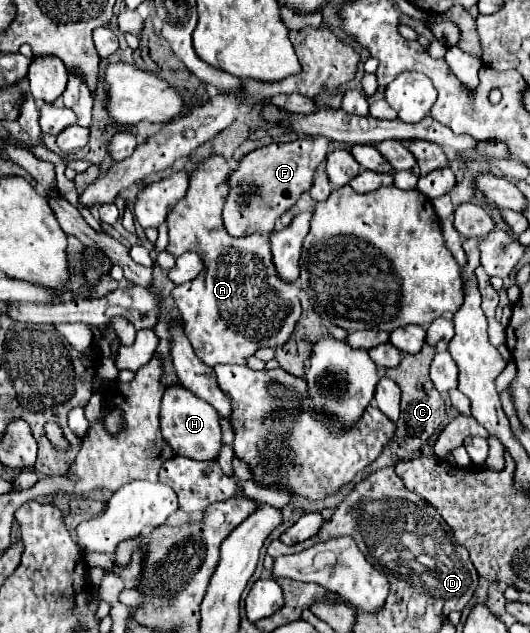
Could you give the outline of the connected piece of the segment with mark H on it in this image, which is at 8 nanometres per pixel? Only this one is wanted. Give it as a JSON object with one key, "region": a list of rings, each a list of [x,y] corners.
{"region":[[[167,387],[161,403],[161,433],[177,455],[195,461],[217,461],[221,449],[219,413],[207,403],[189,393],[185,387]]]}

